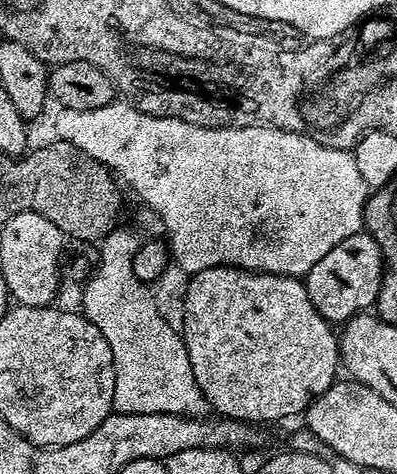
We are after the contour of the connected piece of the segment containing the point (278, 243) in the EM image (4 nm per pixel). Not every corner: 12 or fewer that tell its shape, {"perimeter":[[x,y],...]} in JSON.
{"perimeter":[[58,111],[174,265],[305,276],[363,230],[351,150]]}

